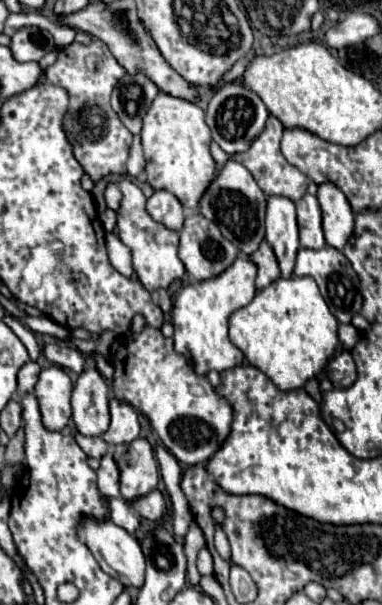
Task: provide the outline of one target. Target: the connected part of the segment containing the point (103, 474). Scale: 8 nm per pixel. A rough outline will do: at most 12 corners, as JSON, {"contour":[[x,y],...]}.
{"contour":[[111,455],[97,469],[99,491],[119,495],[119,469]]}

